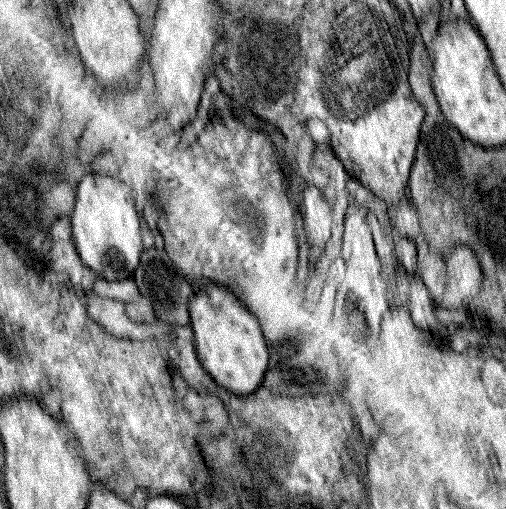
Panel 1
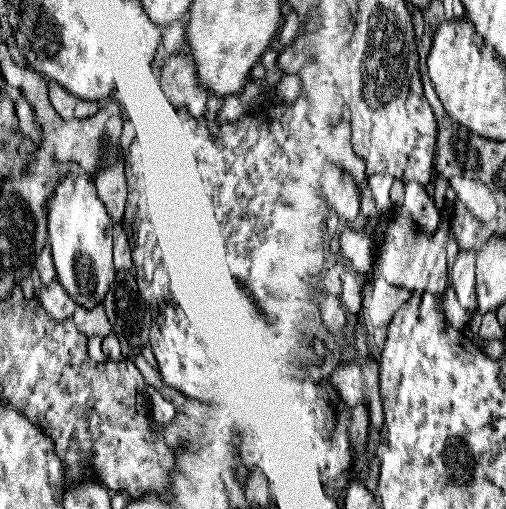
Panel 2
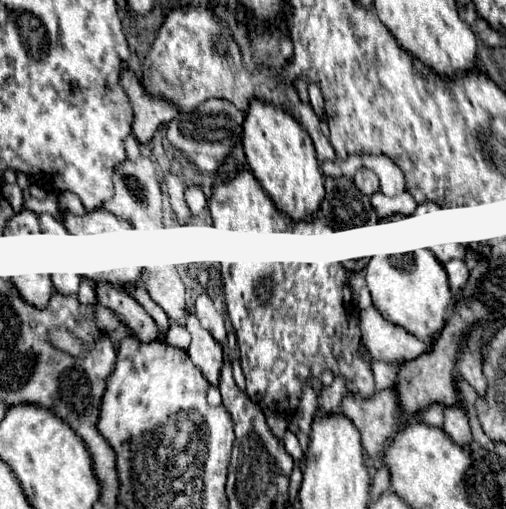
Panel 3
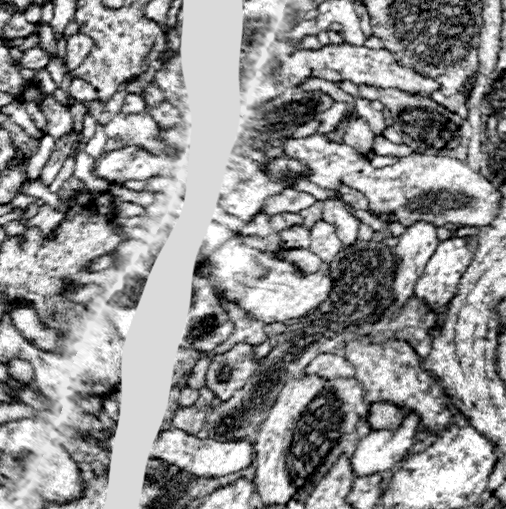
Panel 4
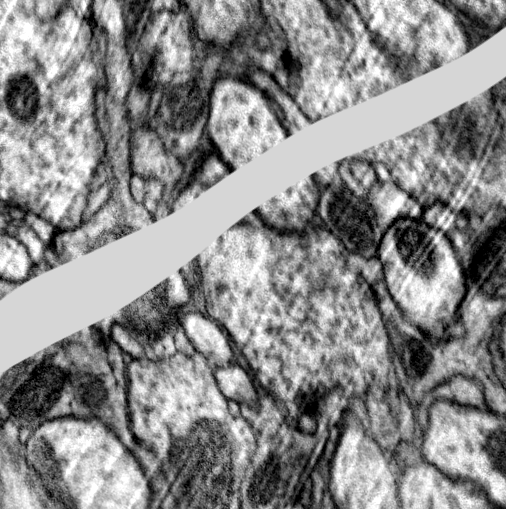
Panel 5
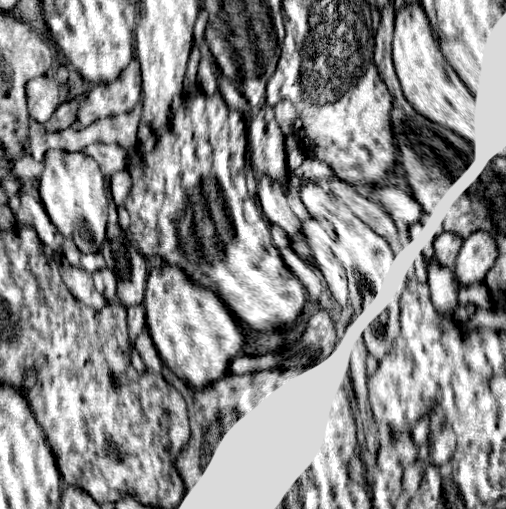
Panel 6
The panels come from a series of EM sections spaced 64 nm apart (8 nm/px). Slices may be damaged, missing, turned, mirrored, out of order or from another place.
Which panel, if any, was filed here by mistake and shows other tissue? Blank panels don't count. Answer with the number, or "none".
4

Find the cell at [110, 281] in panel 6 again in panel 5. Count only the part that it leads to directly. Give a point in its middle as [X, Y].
[362, 170]

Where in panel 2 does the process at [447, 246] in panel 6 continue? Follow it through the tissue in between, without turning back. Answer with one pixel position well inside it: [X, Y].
[464, 271]

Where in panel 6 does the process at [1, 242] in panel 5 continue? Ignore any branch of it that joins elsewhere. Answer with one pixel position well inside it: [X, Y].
[477, 254]

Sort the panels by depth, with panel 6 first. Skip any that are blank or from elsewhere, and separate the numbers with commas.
6, 1, 3, 2, 5

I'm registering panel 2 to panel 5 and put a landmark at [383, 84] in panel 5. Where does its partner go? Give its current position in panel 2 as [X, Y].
[57, 392]

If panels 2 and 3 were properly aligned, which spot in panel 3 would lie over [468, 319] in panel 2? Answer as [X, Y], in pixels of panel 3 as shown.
[34, 197]

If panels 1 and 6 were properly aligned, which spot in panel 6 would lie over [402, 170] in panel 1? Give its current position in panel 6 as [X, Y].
[380, 158]

